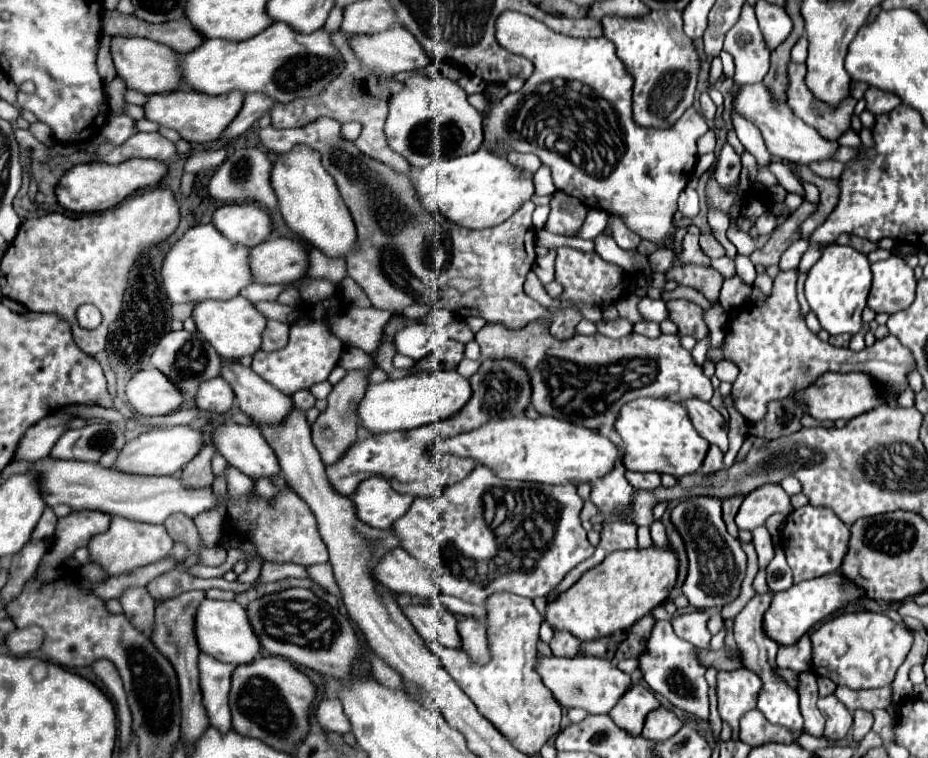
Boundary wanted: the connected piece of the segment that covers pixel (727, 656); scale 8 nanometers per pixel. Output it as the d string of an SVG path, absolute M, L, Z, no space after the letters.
M726 619L724 621L724 627L726 627L726 639L724 639L724 649L722 651L698 651L698 657L700 661L710 667L714 665L718 671L730 671L730 669L740 669L742 667L742 661L740 661L740 655L736 651L736 645L734 645L734 635L732 635L732 619Z

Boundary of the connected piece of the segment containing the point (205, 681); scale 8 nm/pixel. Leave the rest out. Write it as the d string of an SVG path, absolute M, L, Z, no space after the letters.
M200 653L200 689L202 689L202 703L208 711L210 725L226 733L230 725L230 709L228 709L228 693L230 693L230 677L234 665L226 665L216 661L210 655Z

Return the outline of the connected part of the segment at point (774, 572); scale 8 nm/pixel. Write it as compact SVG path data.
M772 537L772 543L774 543L774 559L768 563L768 569L766 569L766 583L772 591L786 591L792 587L792 569L790 565L786 563L786 557L784 557L784 549L780 545L780 539L778 537Z

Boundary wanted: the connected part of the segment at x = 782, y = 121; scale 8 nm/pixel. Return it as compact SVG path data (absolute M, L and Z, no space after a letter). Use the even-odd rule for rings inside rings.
M764 83L742 85L736 99L734 99L734 111L738 115L742 115L744 119L752 121L760 129L770 155L776 155L780 159L788 159L788 161L796 161L796 163L806 165L810 161L830 159L832 153L838 149L838 143L826 141L824 137L820 137L820 133L816 129L806 125L802 119L794 117L792 109L786 103L774 101L770 89Z

